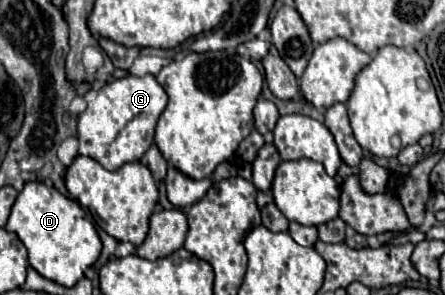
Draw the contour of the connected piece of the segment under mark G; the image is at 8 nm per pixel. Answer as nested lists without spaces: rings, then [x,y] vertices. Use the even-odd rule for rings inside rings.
[[[149,74],[143,78],[137,78],[137,76],[117,78],[113,82],[103,84],[99,90],[89,90],[83,98],[87,102],[87,110],[79,114],[79,130],[77,130],[79,154],[97,160],[107,170],[117,170],[127,162],[137,162],[147,152],[147,148],[153,144],[153,132],[155,132],[157,120],[167,106],[165,90],[157,84],[155,76],[149,76]]]

